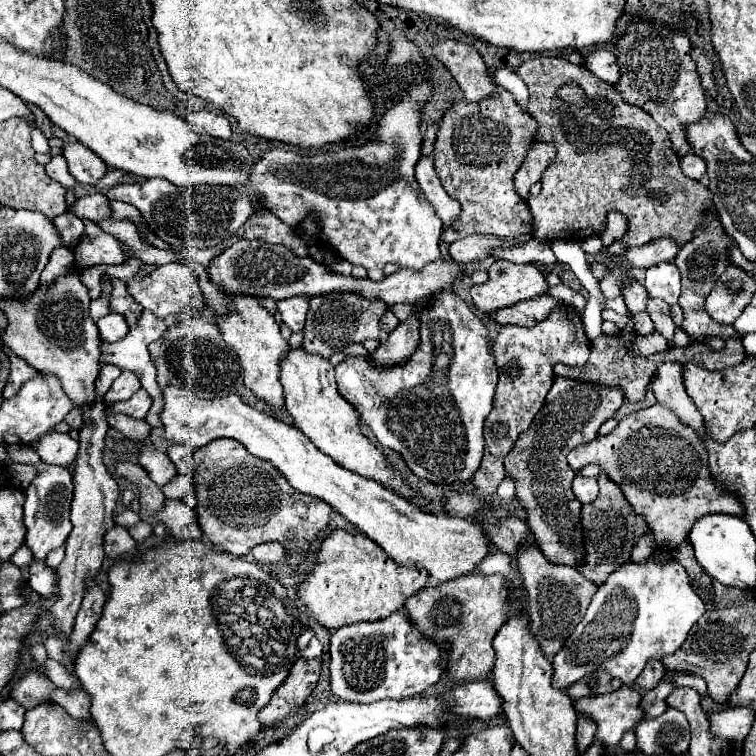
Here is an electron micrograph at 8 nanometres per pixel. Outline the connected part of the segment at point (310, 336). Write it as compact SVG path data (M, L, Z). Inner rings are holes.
M329 293L309 299L307 321L303 329L303 349L307 353L319 353L329 359L337 351L345 351L349 343L361 343L365 339L385 339L379 329L379 319L387 311L387 305L381 301L367 301L357 293Z

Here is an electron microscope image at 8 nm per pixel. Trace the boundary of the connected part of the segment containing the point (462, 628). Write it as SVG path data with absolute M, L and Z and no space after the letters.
M471 573L467 577L457 577L455 581L421 589L405 601L403 609L407 611L411 625L415 625L415 629L419 629L429 641L449 645L447 651L441 651L445 665L443 675L447 679L479 679L493 669L495 657L491 651L491 641L513 613L507 605L507 597L509 591L503 577Z

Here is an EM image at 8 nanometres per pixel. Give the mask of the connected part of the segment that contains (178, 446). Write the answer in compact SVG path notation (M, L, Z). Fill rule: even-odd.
M175 443L167 449L169 459L175 463L179 475L195 475L195 461L193 461L193 447L185 445L185 443Z

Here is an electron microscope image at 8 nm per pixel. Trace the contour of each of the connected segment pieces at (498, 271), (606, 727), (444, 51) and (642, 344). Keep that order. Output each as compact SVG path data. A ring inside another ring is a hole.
M495 261L491 267L489 267L489 281L485 285L473 285L471 289L471 297L473 297L473 303L475 307L489 315L493 311L499 311L499 309L505 309L505 307L511 307L519 301L525 301L525 299L535 299L535 297L541 297L545 295L549 289L547 285L547 279L545 275L533 267L533 265L515 265L511 261Z
M621 687L615 693L599 697L581 697L573 701L577 715L585 715L595 721L597 733L595 739L603 743L605 749L619 745L625 731L633 729L641 719L643 711L639 709L641 693L631 687Z
M447 39L447 41L439 41L433 47L433 51L439 57L439 61L453 73L467 101L475 103L499 91L485 61L471 45L459 43L455 39Z
M653 331L651 335L645 335L645 337L637 335L635 341L629 345L629 349L635 351L635 353L641 353L641 355L659 353L659 351L667 349L667 339L661 333L657 333L657 331Z

